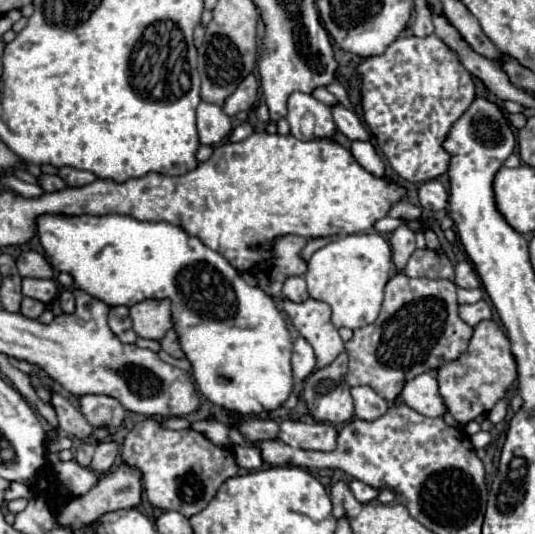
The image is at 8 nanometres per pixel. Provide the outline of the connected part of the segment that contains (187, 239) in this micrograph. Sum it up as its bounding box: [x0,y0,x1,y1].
[37,214,297,416]

